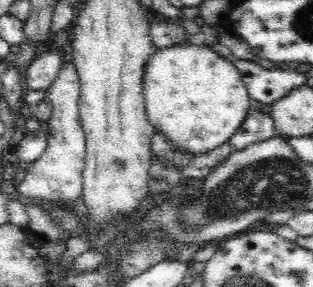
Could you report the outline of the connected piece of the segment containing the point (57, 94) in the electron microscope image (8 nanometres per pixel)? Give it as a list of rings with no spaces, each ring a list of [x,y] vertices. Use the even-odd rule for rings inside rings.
[[[67,62],[47,91],[52,104],[52,118],[48,121],[50,135],[40,158],[32,162],[24,179],[16,186],[23,201],[48,200],[70,206],[83,194],[82,176],[85,167],[85,133],[79,120],[80,82],[74,64]]]

